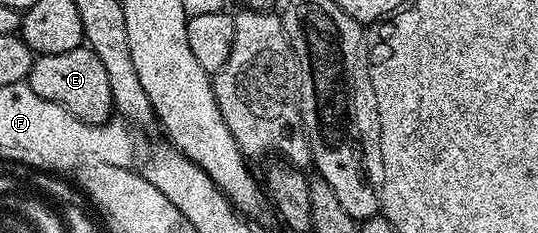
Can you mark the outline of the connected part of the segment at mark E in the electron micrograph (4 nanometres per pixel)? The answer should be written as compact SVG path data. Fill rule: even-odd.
M83 45L68 49L68 53L52 53L35 58L29 77L30 88L40 93L44 101L64 105L68 113L80 117L85 123L106 123L115 114L112 85L108 85L108 73L100 57Z

